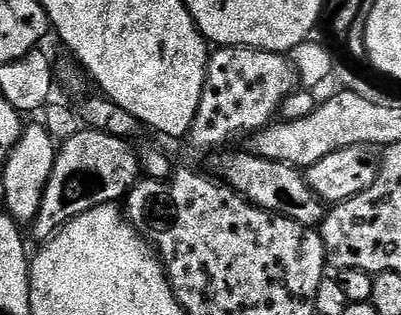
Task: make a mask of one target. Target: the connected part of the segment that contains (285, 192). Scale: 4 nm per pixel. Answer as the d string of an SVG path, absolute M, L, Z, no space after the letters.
M215 152L210 155L212 166L210 169L213 171L214 177L226 182L228 186L232 186L242 198L247 198L254 206L259 206L271 214L280 214L289 220L297 220L297 224L316 228L322 224L325 203L313 192L313 188L309 188L307 175L302 169L288 163L279 163L275 159L260 158L255 152L249 152L249 154L223 153L227 152Z

